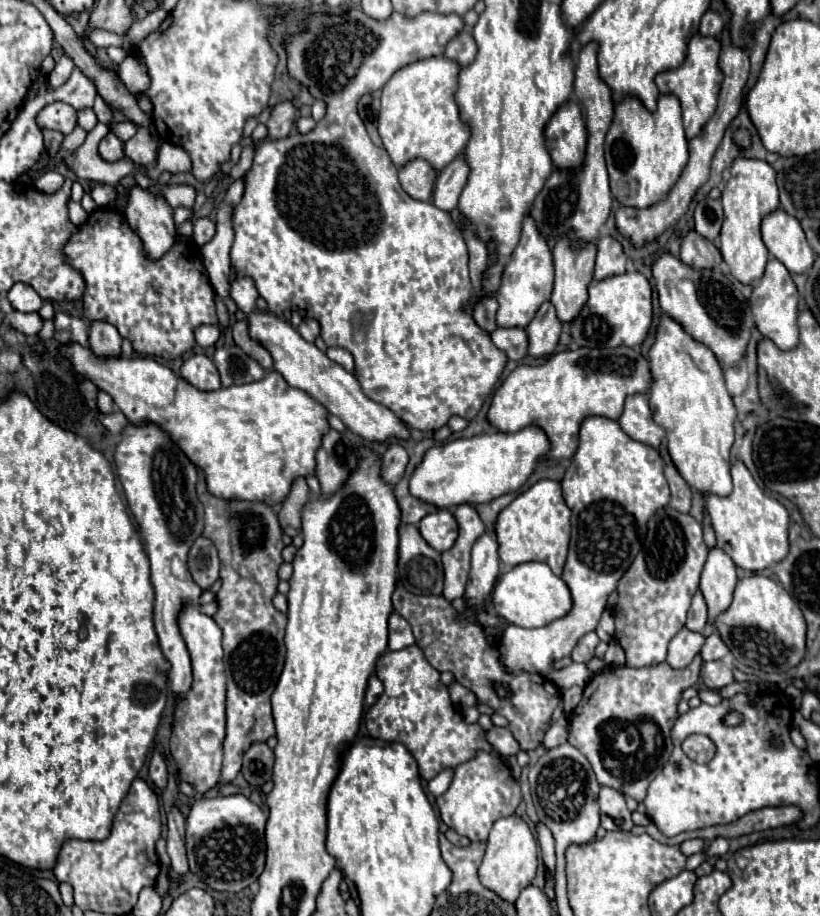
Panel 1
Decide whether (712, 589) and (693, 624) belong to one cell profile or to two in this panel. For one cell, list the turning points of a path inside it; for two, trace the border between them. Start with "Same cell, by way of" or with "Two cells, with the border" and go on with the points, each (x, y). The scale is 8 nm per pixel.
Two cells, with the border (699, 589), (702, 591), (704, 600), (706, 600), (708, 605), (709, 614), (707, 626), (702, 632)

